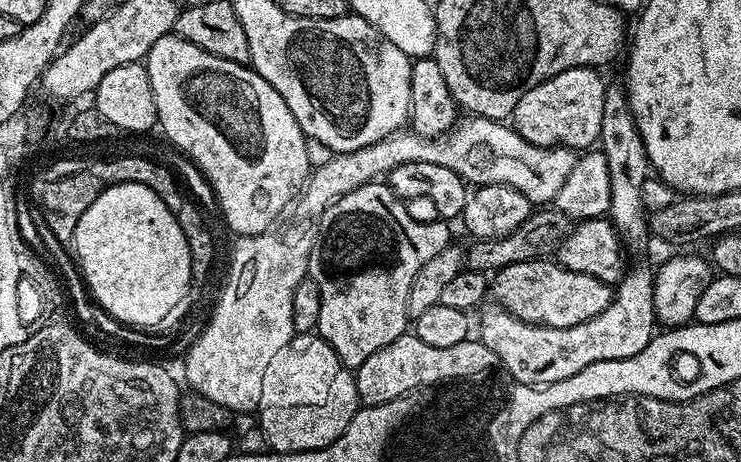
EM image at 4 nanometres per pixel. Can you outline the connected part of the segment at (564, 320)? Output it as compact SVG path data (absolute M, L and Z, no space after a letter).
M552 258L514 262L496 269L490 280L490 296L496 299L493 301L499 307L505 308L522 322L547 328L569 328L590 322L590 318L598 318L598 314L610 306L613 295L613 285L590 278L590 274L566 270Z

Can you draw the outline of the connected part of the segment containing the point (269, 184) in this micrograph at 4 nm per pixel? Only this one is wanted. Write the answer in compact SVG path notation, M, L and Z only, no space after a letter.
M175 34L163 36L158 38L158 42L154 42L154 46L146 57L146 67L150 86L154 90L154 106L156 107L159 131L162 130L168 135L166 140L169 145L184 153L199 168L201 175L212 188L218 212L224 215L225 222L236 231L237 237L256 236L260 232L269 231L275 225L272 223L279 218L280 211L284 207L285 211L293 203L294 197L303 188L304 181L310 175L310 165L307 160L307 139L304 131L298 126L294 114L290 114L290 106L286 106L282 94L278 94L278 90L274 90L274 86L270 86L270 82L266 82L266 78L262 78L262 74L258 74L256 69L248 64L239 64L238 62L230 62L226 58L218 58L214 54L202 50L202 46L194 46L194 42L186 42Z

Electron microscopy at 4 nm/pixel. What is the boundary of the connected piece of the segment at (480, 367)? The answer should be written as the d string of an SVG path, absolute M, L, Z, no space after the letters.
M405 334L394 338L390 346L382 346L375 354L370 354L362 366L354 369L357 384L357 398L363 407L382 406L382 402L394 402L394 398L402 398L415 388L428 388L432 384L444 384L448 380L475 380L482 378L497 367L498 361L494 350L486 346L479 338L469 338L458 342L458 346L429 346L414 334Z

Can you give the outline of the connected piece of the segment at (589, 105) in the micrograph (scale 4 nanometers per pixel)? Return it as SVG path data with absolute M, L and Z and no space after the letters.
M575 68L562 70L562 74L554 74L546 82L534 86L534 90L526 90L522 98L518 98L518 106L514 106L510 117L511 127L526 142L534 142L534 146L547 148L571 148L588 150L599 141L602 130L602 102L606 80L594 68Z

